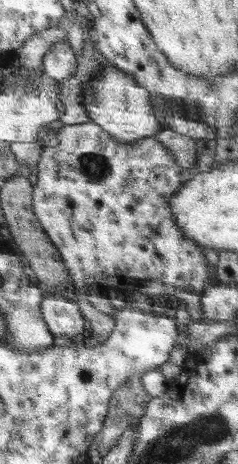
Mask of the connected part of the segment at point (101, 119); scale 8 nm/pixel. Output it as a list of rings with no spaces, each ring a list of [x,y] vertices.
[[[105,66],[96,77],[85,83],[82,103],[89,109],[92,121],[123,142],[141,142],[163,132],[165,123],[161,123],[161,119],[155,115],[155,105],[149,90],[131,74],[116,66]]]

